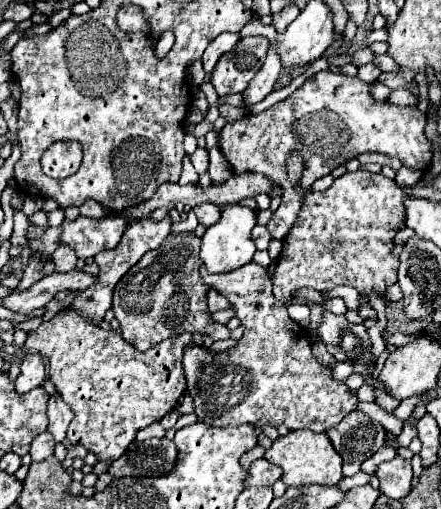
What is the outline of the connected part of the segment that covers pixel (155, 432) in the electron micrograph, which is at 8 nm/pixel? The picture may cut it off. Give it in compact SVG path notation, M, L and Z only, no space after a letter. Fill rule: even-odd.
M157 422L157 424L151 424L151 426L143 428L141 432L137 432L137 438L135 438L135 440L143 442L143 440L147 440L147 438L163 438L163 434L165 434L165 428Z

